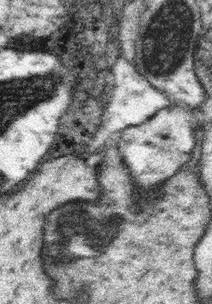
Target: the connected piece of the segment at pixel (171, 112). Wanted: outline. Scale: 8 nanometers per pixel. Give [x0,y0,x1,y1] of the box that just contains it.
[118,104,196,211]

